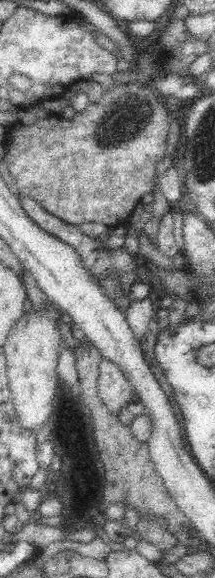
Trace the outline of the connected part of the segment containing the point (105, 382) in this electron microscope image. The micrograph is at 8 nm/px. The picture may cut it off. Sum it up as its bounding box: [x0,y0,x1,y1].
[97,358,135,416]

